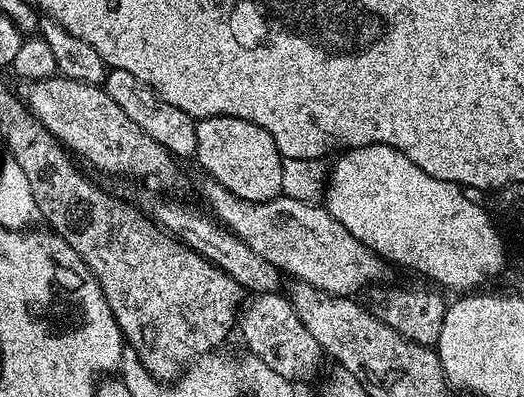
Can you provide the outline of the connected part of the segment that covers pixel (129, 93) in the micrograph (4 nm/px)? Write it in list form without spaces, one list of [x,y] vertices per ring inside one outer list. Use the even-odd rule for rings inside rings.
[[[108,69],[105,89],[109,96],[113,96],[117,108],[121,108],[121,112],[125,112],[133,124],[149,132],[149,136],[153,136],[153,140],[157,140],[157,144],[164,146],[172,156],[179,160],[194,159],[197,152],[197,128],[196,119],[191,118],[189,112],[181,112],[181,108],[169,104],[169,100],[165,100],[152,86],[137,80],[133,72]]]

